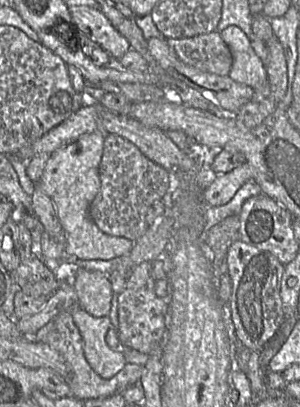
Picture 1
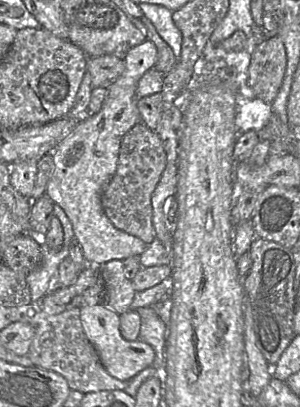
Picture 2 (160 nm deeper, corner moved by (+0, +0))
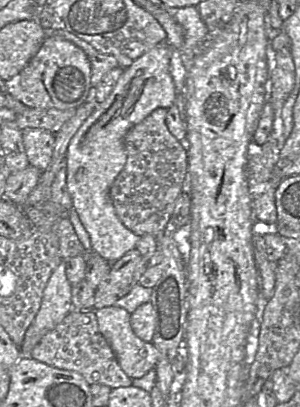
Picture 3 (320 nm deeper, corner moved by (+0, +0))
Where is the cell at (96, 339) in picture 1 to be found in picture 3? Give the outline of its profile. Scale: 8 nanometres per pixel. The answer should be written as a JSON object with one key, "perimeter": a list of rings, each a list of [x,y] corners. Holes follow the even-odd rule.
{"perimeter":[[[112,305],[95,310],[101,334],[111,346],[122,370],[131,378],[141,378],[159,361],[159,351],[152,342],[145,342],[135,335],[130,324],[130,313],[124,308]]]}

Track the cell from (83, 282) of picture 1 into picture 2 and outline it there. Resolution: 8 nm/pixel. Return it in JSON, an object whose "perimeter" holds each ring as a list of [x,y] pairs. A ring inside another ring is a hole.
{"perimeter":[[[149,40],[127,51],[122,59],[124,71],[111,85],[102,108],[81,120],[76,128],[53,151],[54,168],[45,195],[61,207],[70,219],[76,241],[86,261],[99,265],[105,283],[105,297],[101,304],[122,315],[131,309],[135,289],[124,274],[123,260],[139,256],[146,248],[141,239],[117,229],[103,211],[101,196],[105,185],[117,169],[119,149],[123,136],[141,122],[137,102],[137,85],[141,77],[154,68],[157,48]]]}

